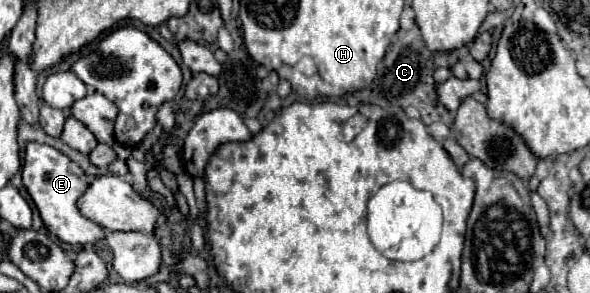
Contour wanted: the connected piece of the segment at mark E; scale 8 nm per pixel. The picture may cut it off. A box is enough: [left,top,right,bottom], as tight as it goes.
[23,143,105,247]

